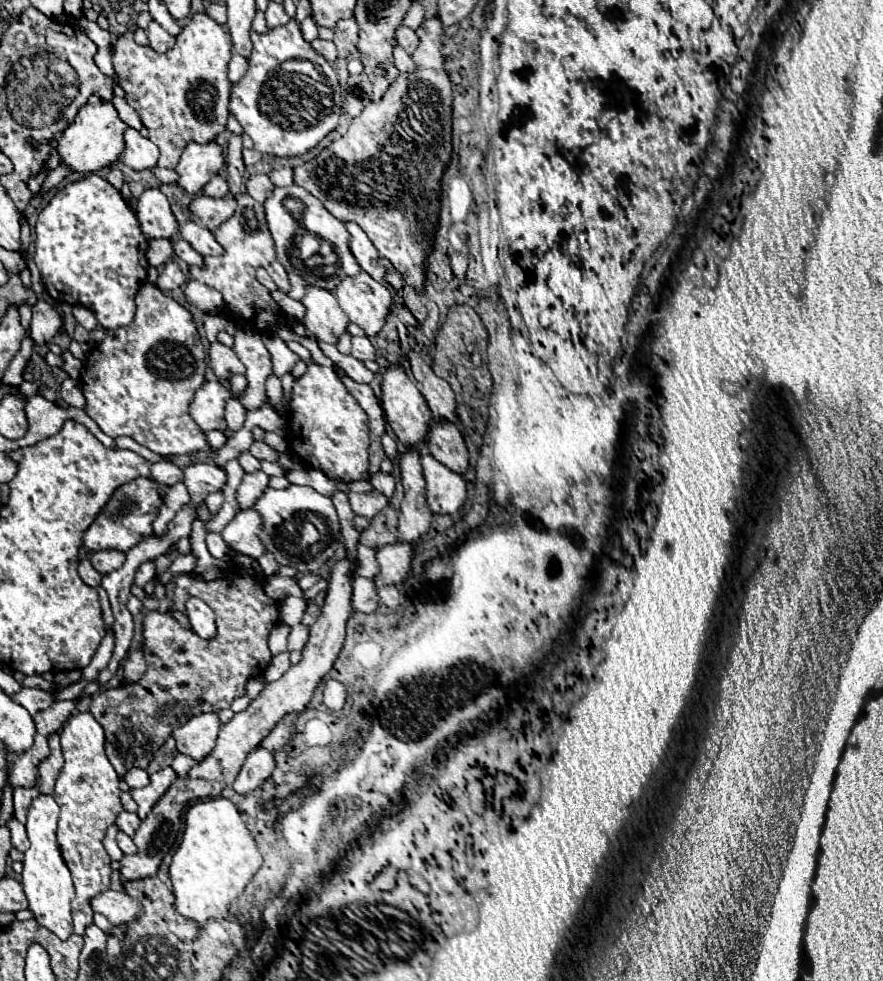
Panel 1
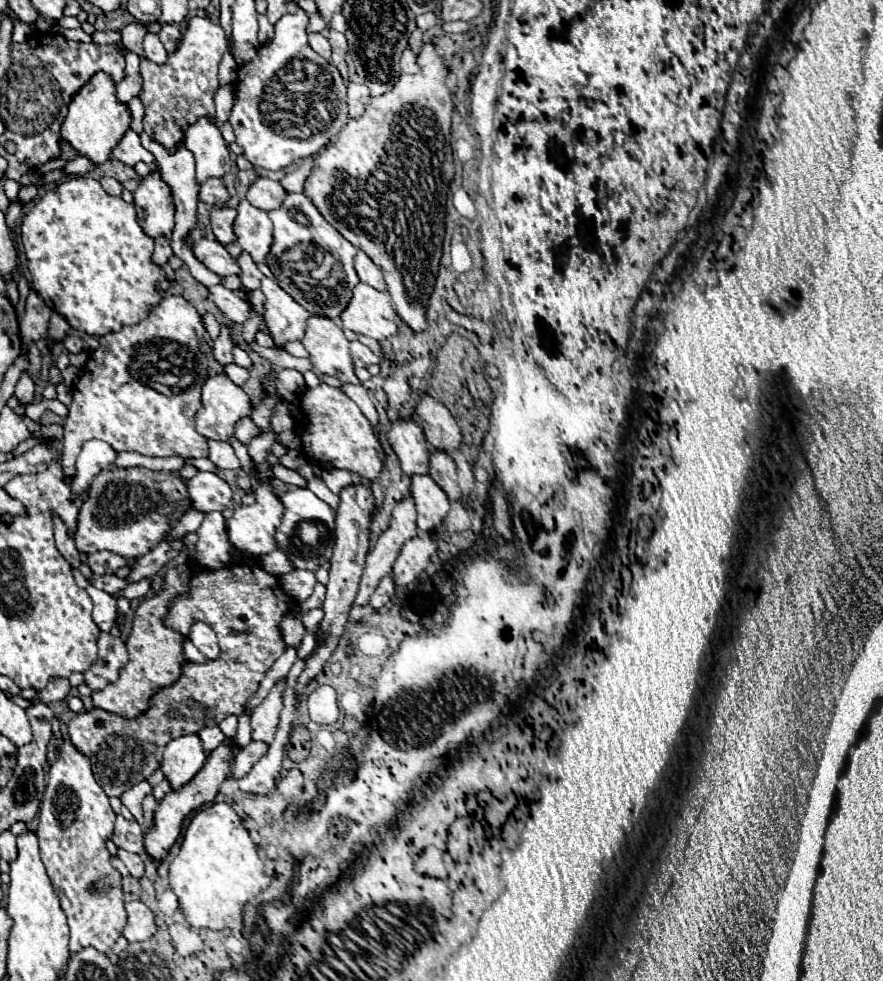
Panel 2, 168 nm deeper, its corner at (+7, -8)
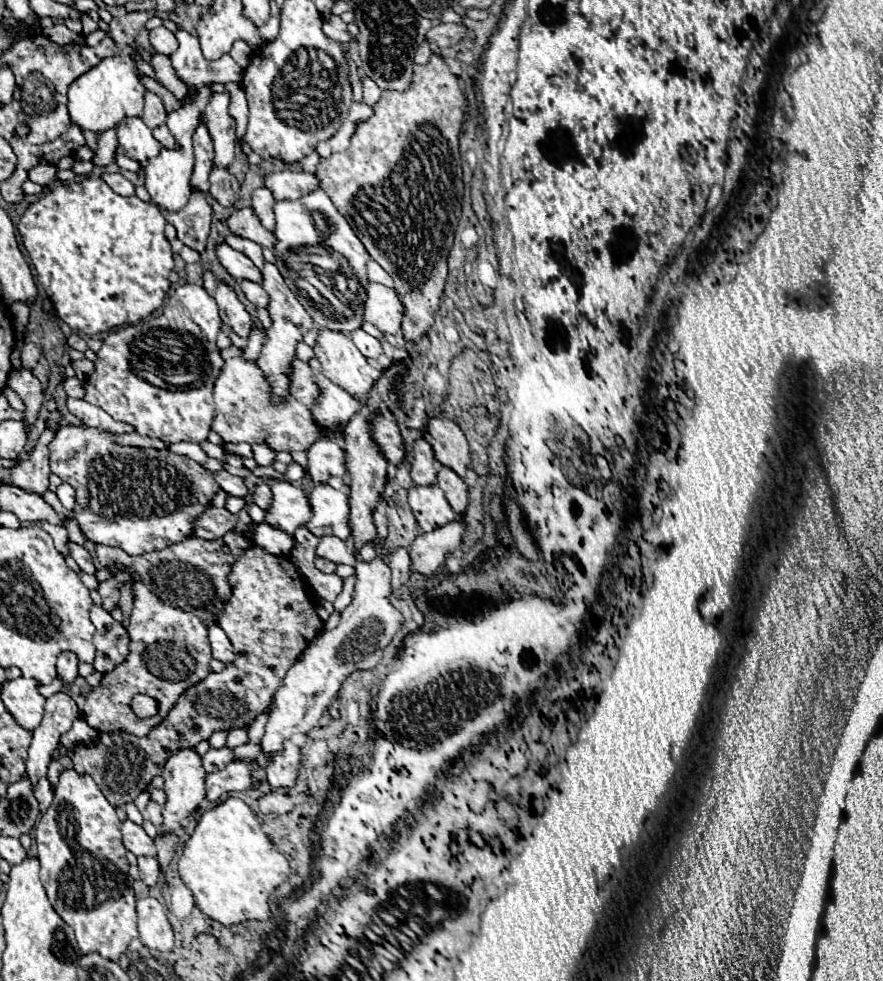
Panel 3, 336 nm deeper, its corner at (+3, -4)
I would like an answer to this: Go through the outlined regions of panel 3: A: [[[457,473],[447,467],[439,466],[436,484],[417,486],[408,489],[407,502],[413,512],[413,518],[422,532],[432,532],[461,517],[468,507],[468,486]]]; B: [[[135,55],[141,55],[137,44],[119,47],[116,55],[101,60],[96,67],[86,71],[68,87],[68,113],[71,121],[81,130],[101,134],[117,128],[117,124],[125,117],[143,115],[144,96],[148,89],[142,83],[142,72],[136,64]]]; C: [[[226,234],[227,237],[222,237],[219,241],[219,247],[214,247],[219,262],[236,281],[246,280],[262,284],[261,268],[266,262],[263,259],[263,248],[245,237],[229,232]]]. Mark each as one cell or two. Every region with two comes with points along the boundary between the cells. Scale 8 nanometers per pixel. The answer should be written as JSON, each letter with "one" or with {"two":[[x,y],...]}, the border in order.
{"A":{"two":[[435,484],[442,491],[448,505],[459,516]]},"B":"one","C":{"two":[[221,240],[240,250],[260,269]]}}

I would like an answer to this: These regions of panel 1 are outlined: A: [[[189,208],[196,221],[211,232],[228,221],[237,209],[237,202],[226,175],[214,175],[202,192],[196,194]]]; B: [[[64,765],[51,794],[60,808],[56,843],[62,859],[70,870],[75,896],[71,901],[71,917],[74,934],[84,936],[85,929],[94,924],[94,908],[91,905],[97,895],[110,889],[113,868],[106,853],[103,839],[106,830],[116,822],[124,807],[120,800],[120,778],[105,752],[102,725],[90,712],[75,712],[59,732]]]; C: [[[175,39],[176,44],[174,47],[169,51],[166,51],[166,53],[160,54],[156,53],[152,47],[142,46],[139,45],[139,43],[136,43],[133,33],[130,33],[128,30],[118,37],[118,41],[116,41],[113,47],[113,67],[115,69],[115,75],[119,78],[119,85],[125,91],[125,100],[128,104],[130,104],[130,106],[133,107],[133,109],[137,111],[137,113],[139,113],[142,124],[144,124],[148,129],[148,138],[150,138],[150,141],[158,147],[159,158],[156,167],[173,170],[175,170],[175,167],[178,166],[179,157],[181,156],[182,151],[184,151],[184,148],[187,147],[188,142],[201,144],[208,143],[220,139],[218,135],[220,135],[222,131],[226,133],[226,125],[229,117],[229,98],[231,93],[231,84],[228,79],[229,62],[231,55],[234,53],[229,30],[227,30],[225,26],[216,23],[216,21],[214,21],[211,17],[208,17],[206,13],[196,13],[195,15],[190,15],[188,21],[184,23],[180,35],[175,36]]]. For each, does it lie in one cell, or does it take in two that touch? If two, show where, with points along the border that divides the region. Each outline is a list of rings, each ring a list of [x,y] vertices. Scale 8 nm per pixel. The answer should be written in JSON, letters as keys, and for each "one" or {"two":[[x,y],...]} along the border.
{"A":{"two":[[231,192],[221,197],[200,193]]},"B":"one","C":"one"}

